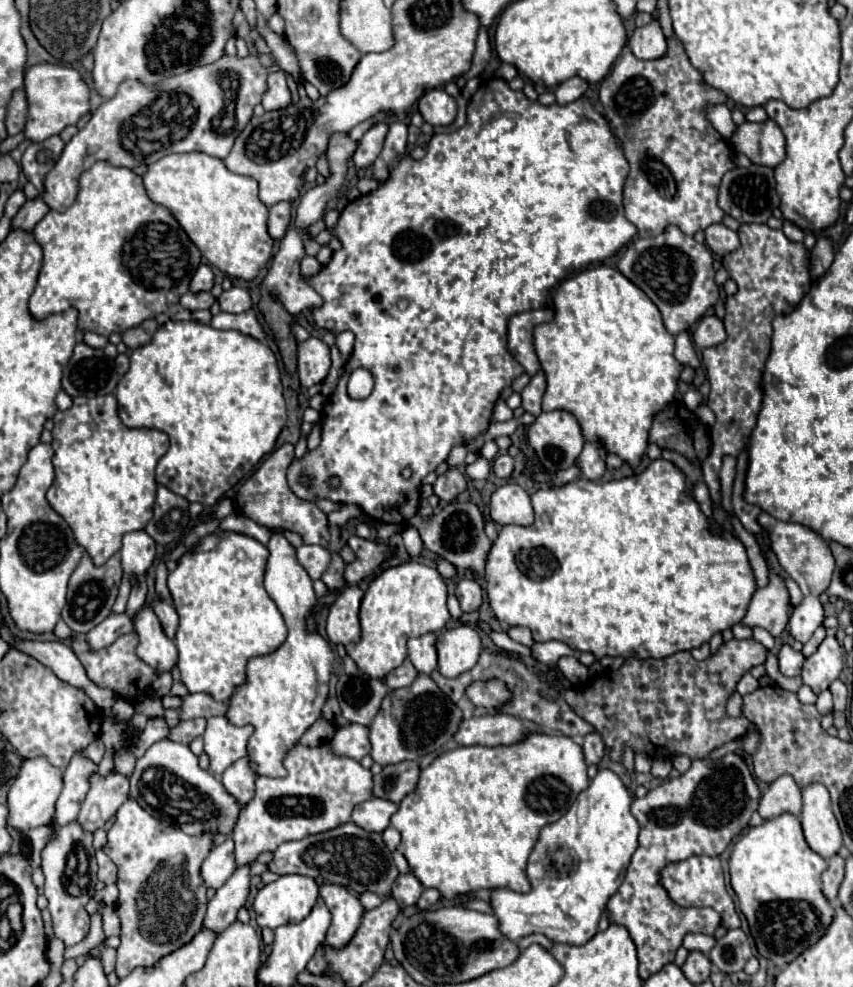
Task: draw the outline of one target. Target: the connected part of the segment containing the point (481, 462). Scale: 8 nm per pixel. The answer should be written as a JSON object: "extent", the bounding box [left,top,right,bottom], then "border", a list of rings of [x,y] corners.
{"extent":[465,457,491,479],"border":[[[479,457],[475,463],[467,465],[465,471],[471,479],[487,479],[487,475],[491,471],[491,461],[487,461],[485,457]]]}

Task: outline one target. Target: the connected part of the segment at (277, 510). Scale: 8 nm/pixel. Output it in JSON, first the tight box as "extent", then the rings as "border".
{"extent":[236,443,329,545],"border":[[[285,443],[279,449],[275,449],[261,465],[259,469],[239,487],[237,491],[236,506],[243,515],[253,519],[255,523],[267,527],[267,529],[291,529],[303,537],[305,543],[317,543],[317,545],[327,545],[329,543],[329,529],[327,529],[327,515],[309,501],[303,501],[295,497],[295,493],[287,485],[287,467],[293,461],[293,445]]]}

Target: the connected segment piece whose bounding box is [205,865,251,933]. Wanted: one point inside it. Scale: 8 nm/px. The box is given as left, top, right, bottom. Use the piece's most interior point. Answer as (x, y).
(222, 910)

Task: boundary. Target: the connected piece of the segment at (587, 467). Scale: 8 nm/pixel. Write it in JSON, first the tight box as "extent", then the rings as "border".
{"extent":[577,443,605,481],"border":[[[585,443],[579,459],[577,459],[577,467],[581,471],[583,477],[597,481],[601,479],[601,475],[605,473],[605,449],[601,443]]]}

